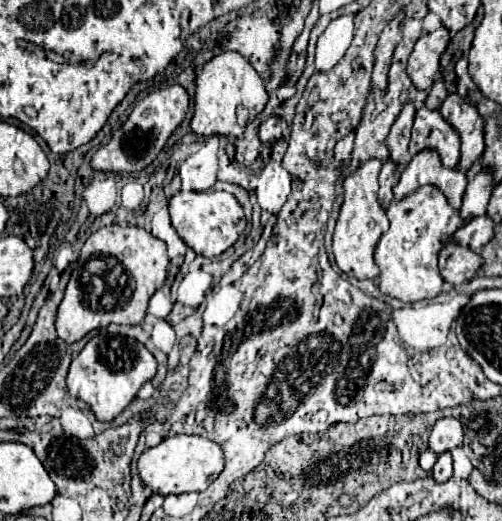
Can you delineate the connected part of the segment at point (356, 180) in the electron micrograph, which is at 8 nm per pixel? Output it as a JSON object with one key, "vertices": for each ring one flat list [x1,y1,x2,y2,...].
{"vertices":[[369,160,363,166,359,166,351,176,347,176,343,182,345,202,341,206,335,234,333,234,333,254,335,254,337,266,347,276,353,276,357,280,373,280,375,276,379,276,379,266,373,260,373,252,375,252,379,238,389,228,387,214,377,202,379,172,381,172,381,160]]}

